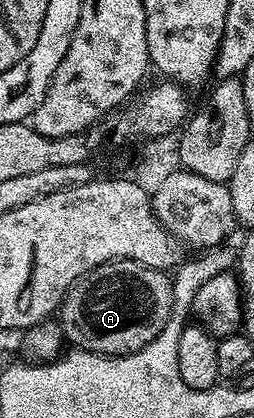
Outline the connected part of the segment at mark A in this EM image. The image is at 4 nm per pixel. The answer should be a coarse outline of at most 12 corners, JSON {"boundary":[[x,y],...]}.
{"boundary":[[120,258],[61,304],[71,347],[131,354],[167,329],[173,281]]}

